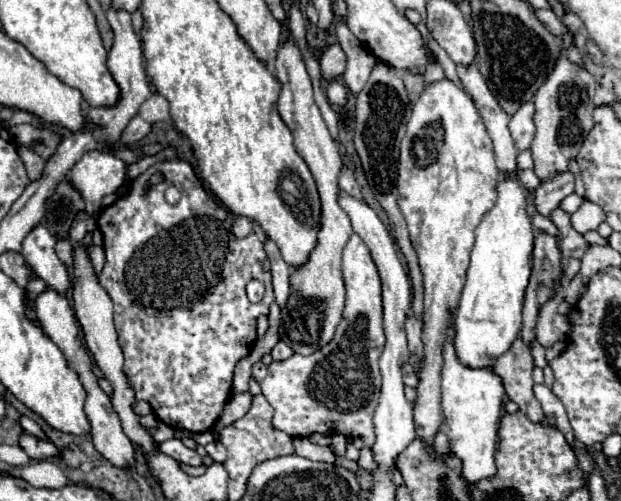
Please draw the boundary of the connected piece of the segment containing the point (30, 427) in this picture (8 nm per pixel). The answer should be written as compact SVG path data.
M20 416L20 426L28 432L28 434L34 434L34 436L38 436L38 438L42 438L42 440L46 440L46 436L44 436L44 432L42 432L42 428L34 422L34 420L30 420L28 416Z

